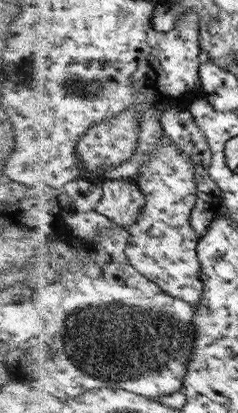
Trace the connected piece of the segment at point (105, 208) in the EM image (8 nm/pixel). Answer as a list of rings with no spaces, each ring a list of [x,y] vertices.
[[[105,180],[103,187],[104,198],[96,210],[123,227],[134,224],[146,206],[145,192],[136,182],[128,181]]]

